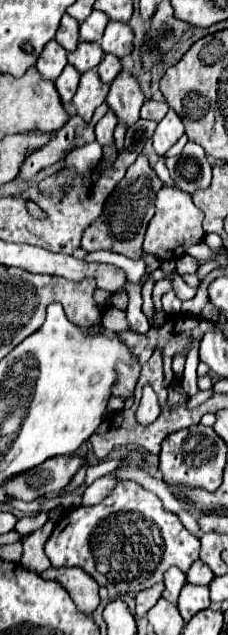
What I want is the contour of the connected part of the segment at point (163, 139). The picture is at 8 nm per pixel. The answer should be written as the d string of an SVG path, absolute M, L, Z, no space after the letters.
M168 110L168 114L158 122L156 130L154 130L154 150L156 154L164 154L170 146L174 146L178 142L178 138L184 134L184 124L180 120L180 116L174 110Z

